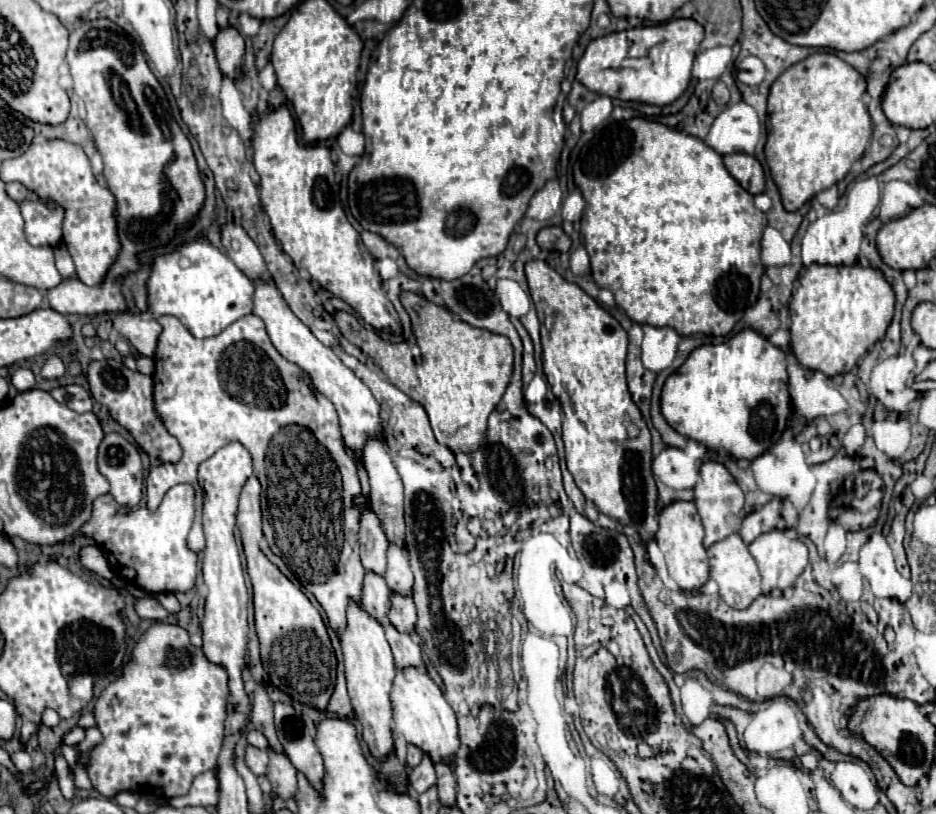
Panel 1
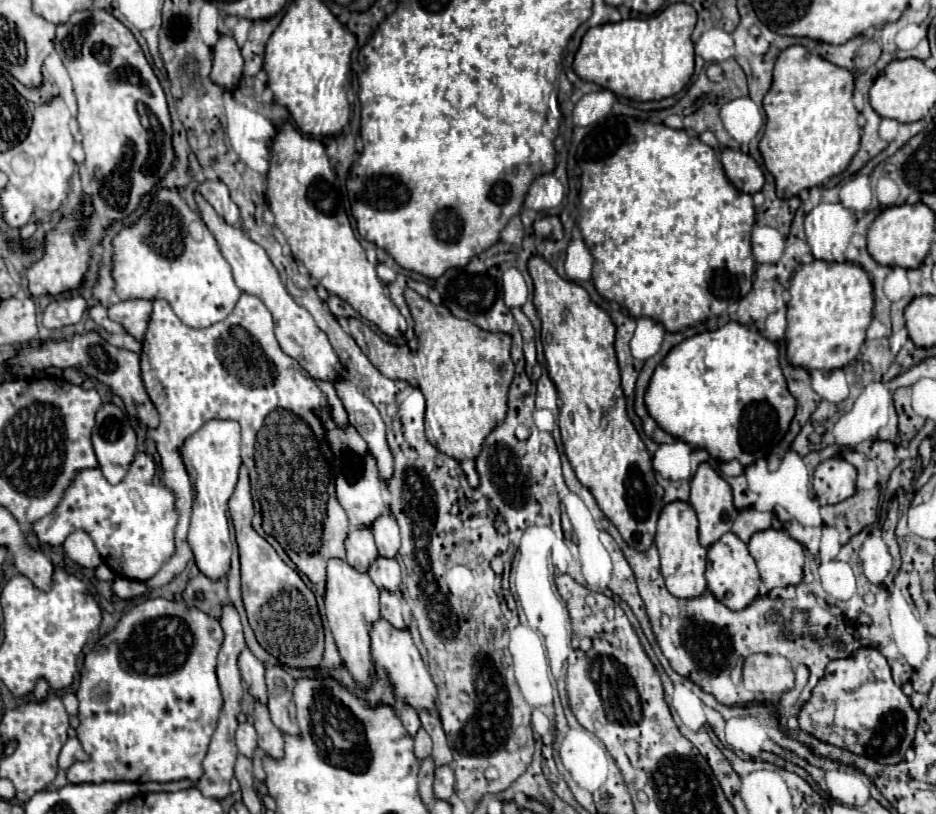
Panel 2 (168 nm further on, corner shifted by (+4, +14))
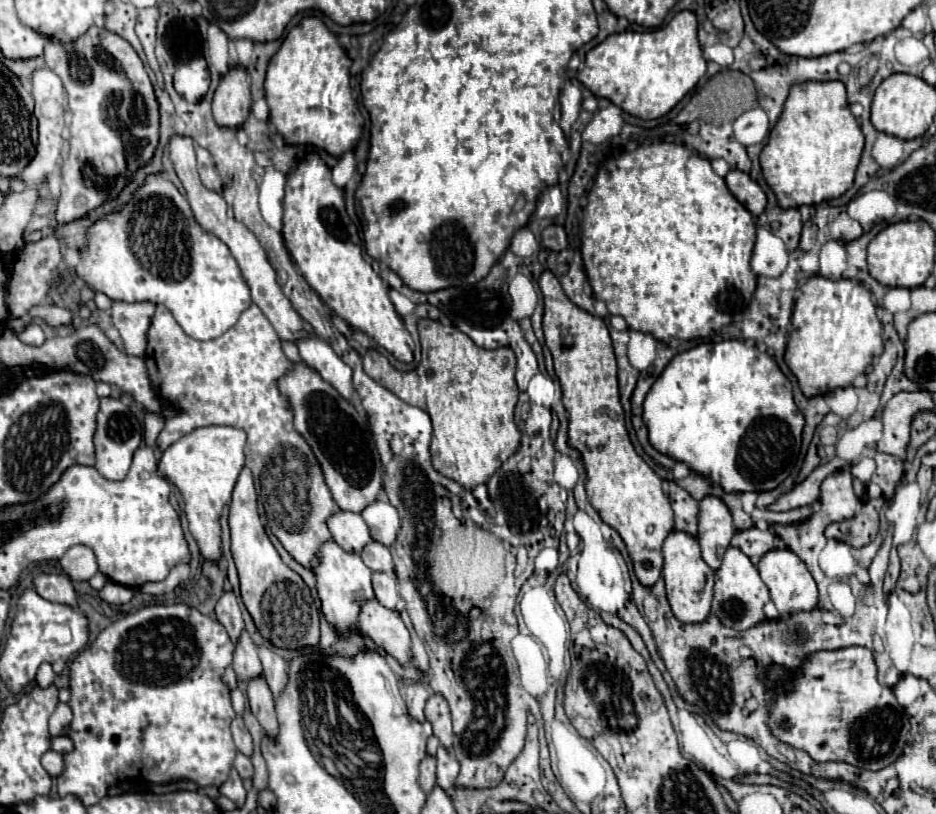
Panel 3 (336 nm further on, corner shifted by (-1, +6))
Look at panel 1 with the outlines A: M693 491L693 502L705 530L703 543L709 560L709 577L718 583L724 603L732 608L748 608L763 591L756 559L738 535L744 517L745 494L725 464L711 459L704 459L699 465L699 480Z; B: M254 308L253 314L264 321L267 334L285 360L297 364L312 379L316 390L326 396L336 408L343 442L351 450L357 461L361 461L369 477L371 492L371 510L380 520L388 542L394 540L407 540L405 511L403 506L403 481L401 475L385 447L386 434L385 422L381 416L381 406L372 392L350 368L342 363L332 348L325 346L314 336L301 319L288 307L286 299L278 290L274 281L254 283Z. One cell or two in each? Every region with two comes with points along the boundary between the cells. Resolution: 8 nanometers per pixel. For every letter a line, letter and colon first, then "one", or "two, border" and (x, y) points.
A: two, border (737, 533), (733, 532), (730, 535), (726, 535), (715, 541), (707, 549)
B: two, border (384, 441), (370, 439), (363, 448), (362, 461)

